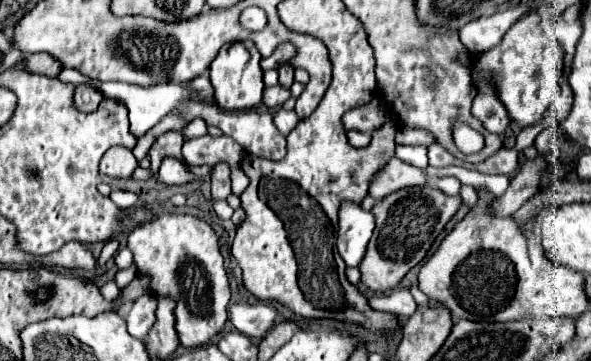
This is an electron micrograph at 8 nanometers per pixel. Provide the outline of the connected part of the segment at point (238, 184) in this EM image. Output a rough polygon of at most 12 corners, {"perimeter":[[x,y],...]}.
{"perimeter":[[242,168],[232,170],[232,192],[246,190],[248,176]]}

